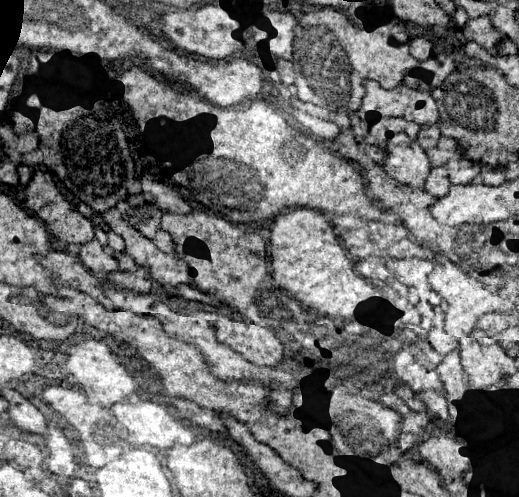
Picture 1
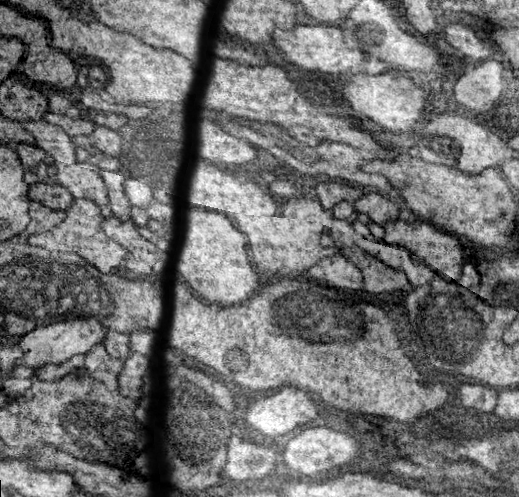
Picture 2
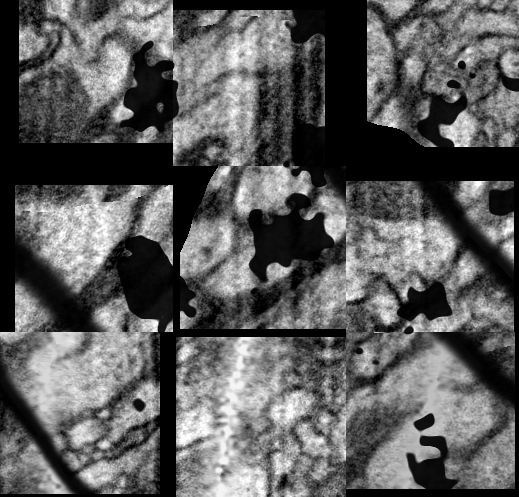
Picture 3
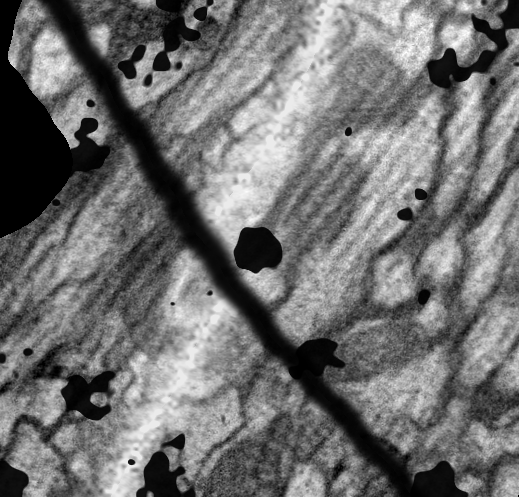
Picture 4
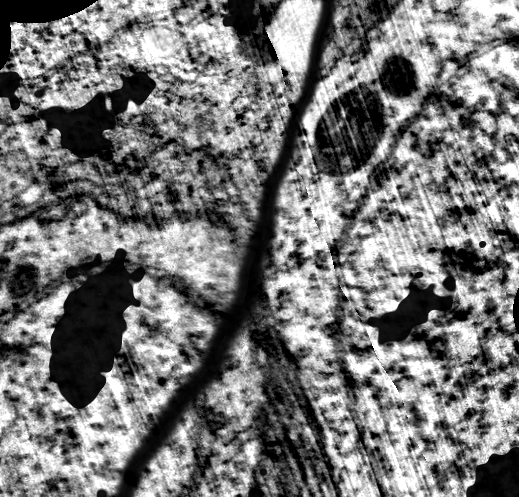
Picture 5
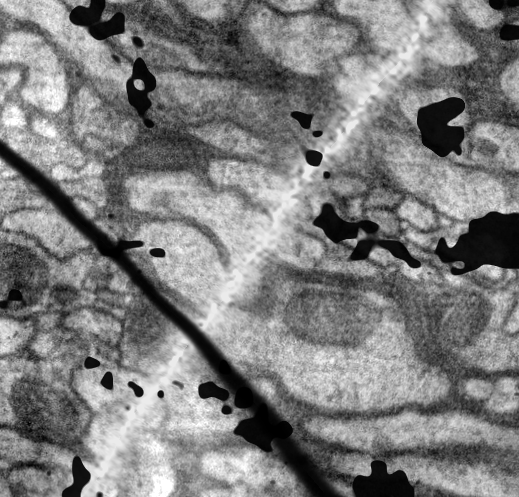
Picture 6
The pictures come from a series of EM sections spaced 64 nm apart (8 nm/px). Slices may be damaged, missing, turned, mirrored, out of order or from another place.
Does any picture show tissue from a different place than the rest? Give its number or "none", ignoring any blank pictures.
5

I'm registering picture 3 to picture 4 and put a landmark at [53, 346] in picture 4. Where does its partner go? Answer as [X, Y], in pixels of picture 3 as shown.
[202, 134]

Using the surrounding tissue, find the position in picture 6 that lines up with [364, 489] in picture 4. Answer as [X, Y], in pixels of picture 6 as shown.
[23, 388]

